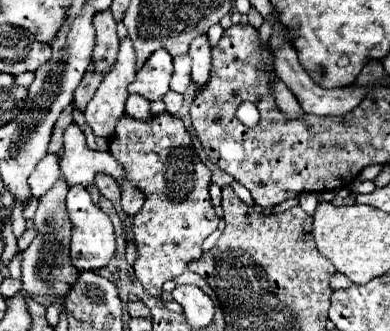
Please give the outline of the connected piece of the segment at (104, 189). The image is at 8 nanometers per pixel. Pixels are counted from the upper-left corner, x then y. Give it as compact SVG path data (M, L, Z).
M98 174L95 177L95 186L100 191L100 194L106 199L110 200L122 222L125 222L127 214L121 206L121 192L114 178L112 182L107 182L108 176L105 174Z

